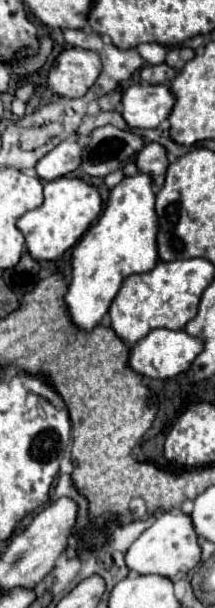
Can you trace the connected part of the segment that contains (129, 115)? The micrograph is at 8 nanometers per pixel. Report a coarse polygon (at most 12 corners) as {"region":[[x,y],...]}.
{"region":[[136,83],[122,95],[134,129],[158,127],[176,103],[168,85]]}

